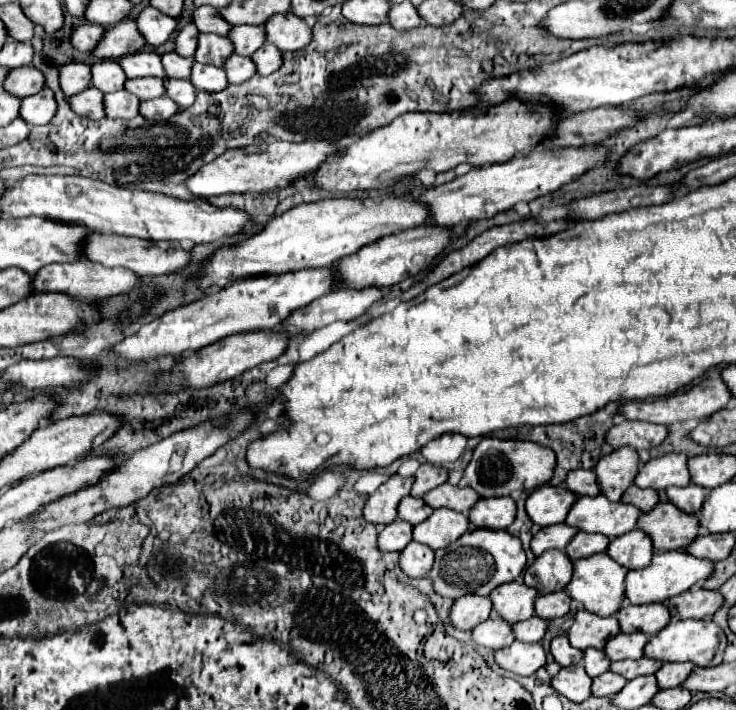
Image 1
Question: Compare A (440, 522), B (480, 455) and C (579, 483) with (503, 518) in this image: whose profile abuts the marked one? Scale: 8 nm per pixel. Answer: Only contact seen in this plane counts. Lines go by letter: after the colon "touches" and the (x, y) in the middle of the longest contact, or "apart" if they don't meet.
A: touches (468, 521)
B: touches (495, 497)
C: apart

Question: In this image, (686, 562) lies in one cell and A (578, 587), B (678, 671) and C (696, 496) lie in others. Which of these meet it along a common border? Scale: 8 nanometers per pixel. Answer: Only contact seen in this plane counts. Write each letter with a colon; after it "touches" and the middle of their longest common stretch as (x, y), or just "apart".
A: touches (624, 586)
B: apart
C: apart

